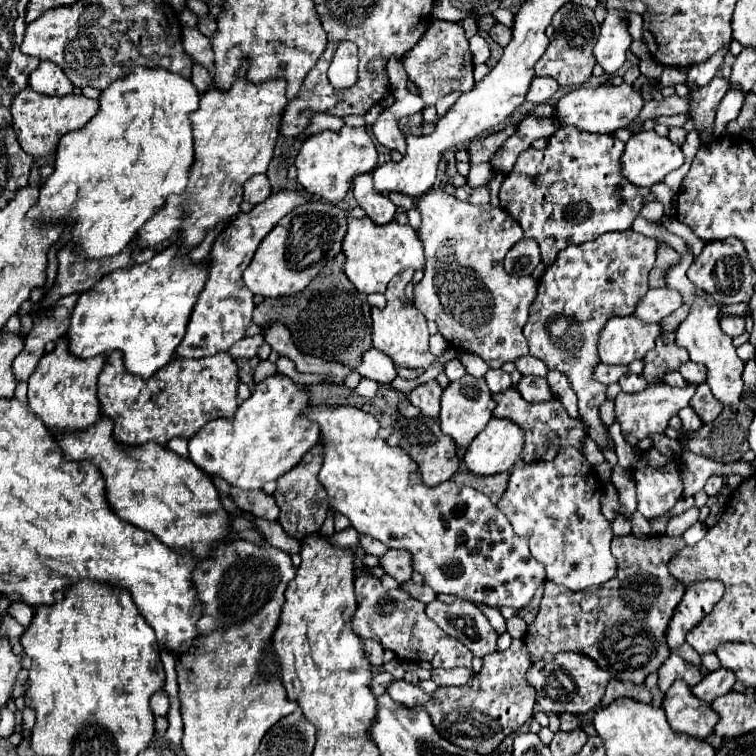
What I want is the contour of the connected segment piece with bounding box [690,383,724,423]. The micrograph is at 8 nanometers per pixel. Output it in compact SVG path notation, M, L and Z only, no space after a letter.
M706 383L698 385L698 391L694 393L692 401L690 401L690 407L698 413L698 417L704 421L704 423L710 423L714 421L720 413L722 413L722 403L716 401L716 397L710 393L710 387Z

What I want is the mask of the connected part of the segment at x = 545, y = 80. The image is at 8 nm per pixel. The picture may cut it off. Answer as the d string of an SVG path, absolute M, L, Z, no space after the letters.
M534 77L530 91L526 95L528 103L544 103L558 91L558 83L550 77Z

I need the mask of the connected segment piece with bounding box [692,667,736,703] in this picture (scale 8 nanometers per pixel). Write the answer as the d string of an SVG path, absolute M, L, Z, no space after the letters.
M720 667L718 671L712 671L708 673L698 685L692 687L692 693L706 701L706 703L712 703L716 697L720 695L726 695L728 691L732 691L732 685L736 683L736 677L734 673L730 673L730 669L724 669Z

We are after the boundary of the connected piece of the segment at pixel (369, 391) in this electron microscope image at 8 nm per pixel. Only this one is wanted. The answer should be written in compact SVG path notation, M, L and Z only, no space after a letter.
M365 378L360 381L355 390L361 396L373 398L378 391L378 387L379 385L376 381Z

